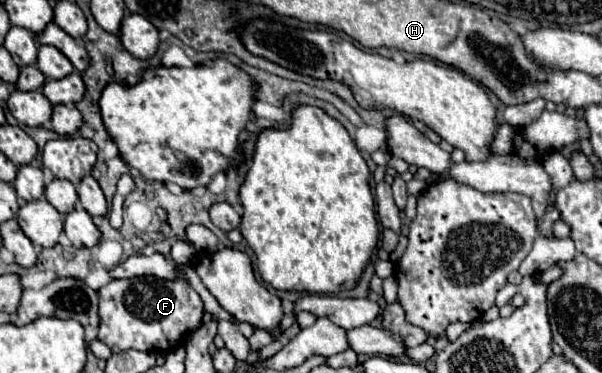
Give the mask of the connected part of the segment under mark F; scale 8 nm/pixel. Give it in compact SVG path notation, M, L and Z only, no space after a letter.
M157 277L113 279L99 289L99 335L113 353L127 349L169 351L177 347L185 335L201 325L203 301L185 281L163 281Z

